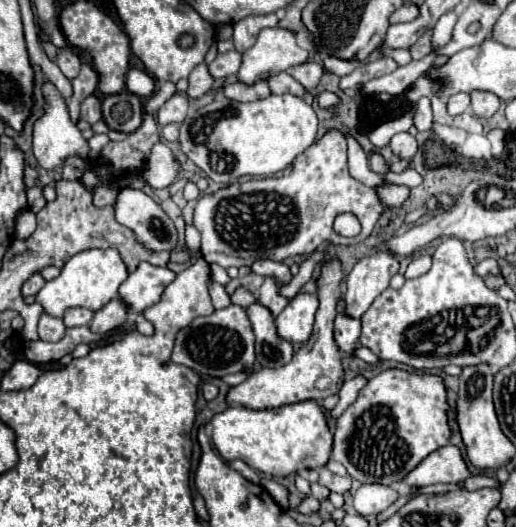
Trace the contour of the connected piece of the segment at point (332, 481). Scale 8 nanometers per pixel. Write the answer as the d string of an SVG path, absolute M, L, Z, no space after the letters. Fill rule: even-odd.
M326 468L320 470L320 480L318 480L318 482L320 482L322 486L326 486L328 490L338 492L338 494L348 492L350 486L352 486L352 478L350 478L350 476L336 476L336 474L332 474L332 472L326 470Z

